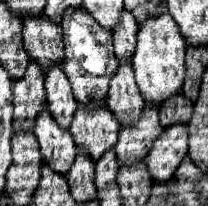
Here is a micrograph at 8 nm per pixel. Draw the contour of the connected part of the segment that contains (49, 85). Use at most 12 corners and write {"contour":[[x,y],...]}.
{"contour":[[60,63],[46,71],[46,97],[54,119],[68,127],[78,101]]}

